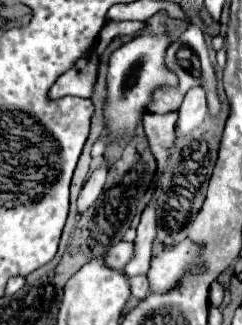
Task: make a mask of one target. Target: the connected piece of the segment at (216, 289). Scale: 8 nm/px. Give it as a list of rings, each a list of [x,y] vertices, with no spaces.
[[[216,280],[216,282],[212,282],[212,286],[210,286],[210,304],[216,306],[216,308],[220,308],[222,300],[224,300],[224,286],[222,286],[222,282]]]

